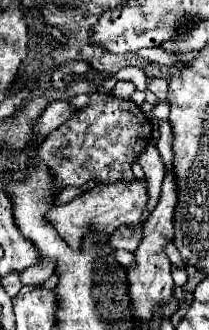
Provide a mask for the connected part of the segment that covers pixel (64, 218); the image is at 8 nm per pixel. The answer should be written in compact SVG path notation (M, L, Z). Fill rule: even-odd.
M135 181L135 183L117 183L117 185L95 185L93 189L89 189L87 193L77 195L71 203L53 207L51 211L45 213L45 219L55 227L55 231L59 233L61 239L65 239L65 243L71 249L79 249L85 235L89 235L89 231L99 231L99 233L113 233L115 229L123 227L123 225L135 225L141 219L141 213L147 205L147 187L145 181Z

